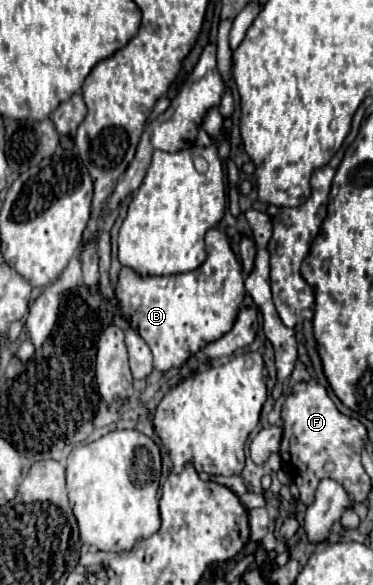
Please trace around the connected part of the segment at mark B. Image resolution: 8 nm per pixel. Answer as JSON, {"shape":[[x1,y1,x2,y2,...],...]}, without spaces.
{"shape":[[217,227,209,229,205,235,205,247,207,247,207,259,195,271,189,271,189,273,179,273,179,275,171,275,171,277,141,277,127,267,121,269,119,283,115,287,115,295,121,303,123,313,129,317,131,327,149,345,151,353,153,353,153,365,159,371,179,369,191,355,201,351,207,343,223,337,233,327,233,323,235,323,233,315,239,313,241,301,245,297,243,267,237,261,235,253,231,251,227,235,223,231,219,231]]}

